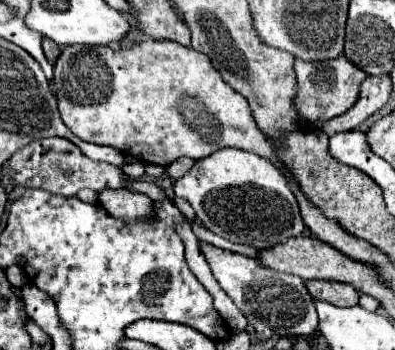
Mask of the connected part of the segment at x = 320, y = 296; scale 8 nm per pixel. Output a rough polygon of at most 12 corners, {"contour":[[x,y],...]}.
{"contour":[[306,281],[316,301],[352,307],[358,291],[346,283]]}

